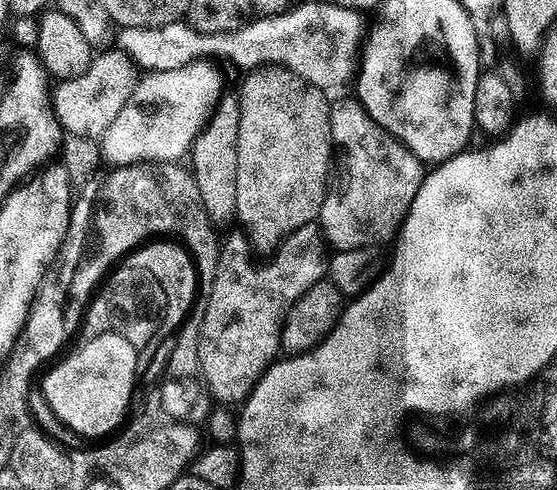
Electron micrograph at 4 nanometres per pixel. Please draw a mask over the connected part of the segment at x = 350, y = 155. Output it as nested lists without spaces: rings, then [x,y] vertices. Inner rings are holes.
[[[334,99],[329,110],[329,121],[335,149],[335,179],[325,197],[319,217],[319,227],[326,241],[336,250],[381,246],[384,240],[392,241],[409,213],[411,202],[415,202],[415,194],[419,194],[419,186],[426,173],[422,160],[406,144],[378,126],[356,99]]]

